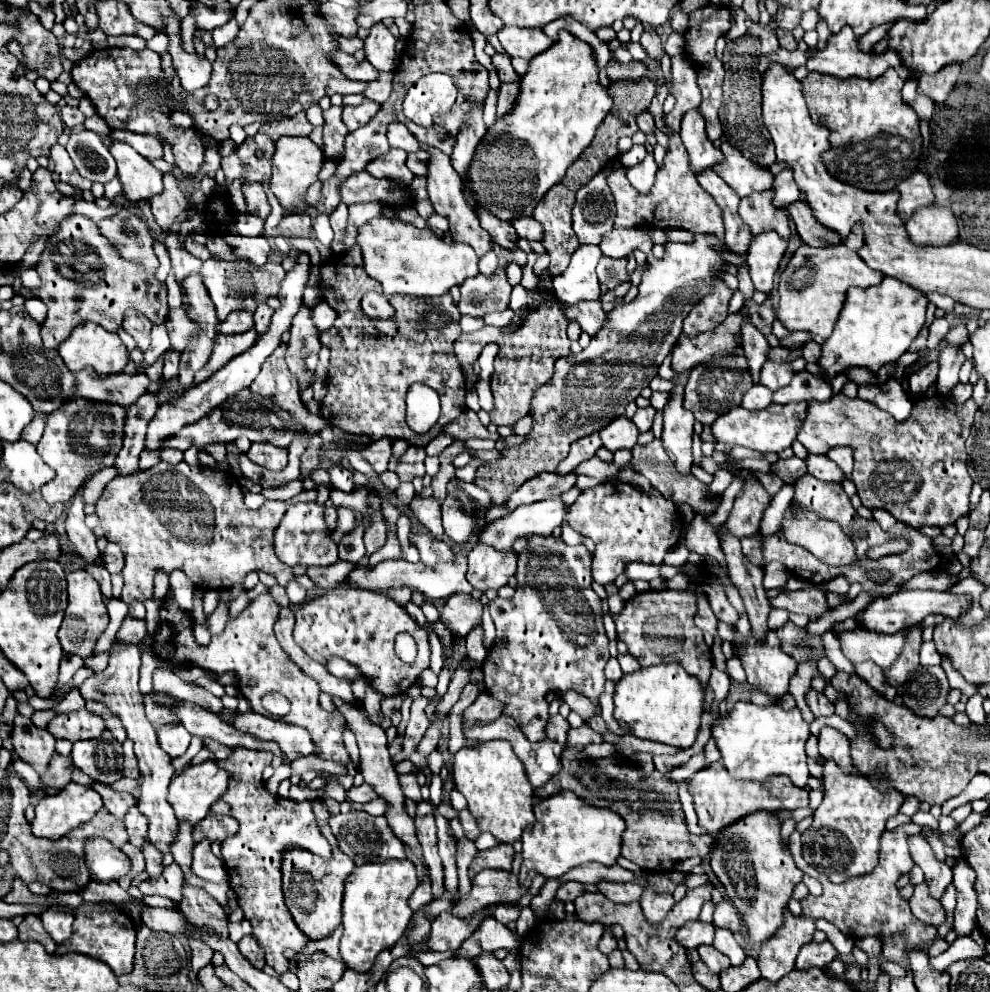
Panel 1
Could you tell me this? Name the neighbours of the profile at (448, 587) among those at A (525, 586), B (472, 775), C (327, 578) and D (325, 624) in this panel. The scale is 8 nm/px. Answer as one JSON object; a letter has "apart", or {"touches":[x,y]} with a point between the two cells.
{"A":"apart","B":"apart","C":{"touches":[347,576]},"D":{"touches":[360,589]}}

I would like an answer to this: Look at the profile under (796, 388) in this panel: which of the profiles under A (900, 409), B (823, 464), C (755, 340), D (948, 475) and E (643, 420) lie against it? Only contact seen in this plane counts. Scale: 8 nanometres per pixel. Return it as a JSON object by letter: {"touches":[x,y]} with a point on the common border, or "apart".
{"A":"apart","B":"apart","C":"apart","D":{"touches":[818,399]},"E":"apart"}

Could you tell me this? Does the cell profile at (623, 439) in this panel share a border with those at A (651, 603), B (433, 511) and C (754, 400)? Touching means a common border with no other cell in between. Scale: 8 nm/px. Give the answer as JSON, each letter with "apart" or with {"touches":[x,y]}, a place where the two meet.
{"A":"apart","B":"apart","C":"apart"}

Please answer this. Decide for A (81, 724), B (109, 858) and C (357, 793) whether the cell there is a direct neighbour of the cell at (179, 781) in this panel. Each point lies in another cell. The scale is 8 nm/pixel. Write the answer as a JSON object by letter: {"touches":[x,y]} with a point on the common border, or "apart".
{"A":"apart","B":"apart","C":"apart"}

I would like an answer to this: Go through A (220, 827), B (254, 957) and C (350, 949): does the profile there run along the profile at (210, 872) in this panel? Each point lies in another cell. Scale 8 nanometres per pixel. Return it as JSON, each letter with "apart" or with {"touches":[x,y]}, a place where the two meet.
{"A":{"touches":[204,838]},"B":"apart","C":"apart"}

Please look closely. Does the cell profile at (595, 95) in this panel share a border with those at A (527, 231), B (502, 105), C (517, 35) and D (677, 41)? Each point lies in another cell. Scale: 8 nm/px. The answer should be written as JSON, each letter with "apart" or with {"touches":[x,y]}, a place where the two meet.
{"A":{"touches":[519,216]},"B":{"touches":[514,102]},"C":{"touches":[542,51]},"D":"apart"}

